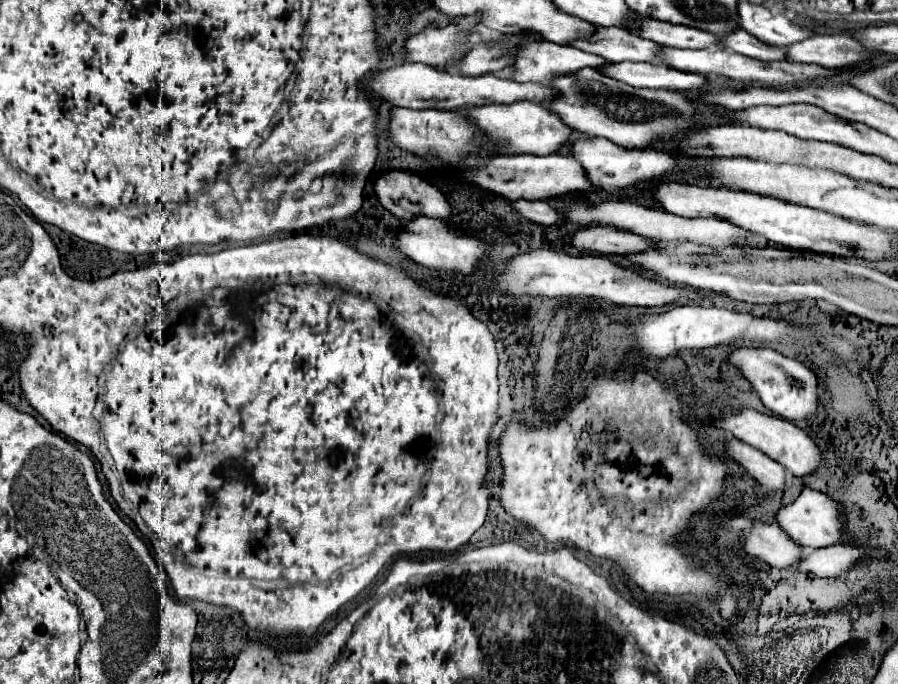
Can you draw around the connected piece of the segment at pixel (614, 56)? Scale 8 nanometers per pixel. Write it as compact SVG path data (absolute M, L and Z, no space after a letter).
M597 27L597 35L589 35L589 39L573 39L569 43L581 51L589 51L593 55L601 55L609 59L609 63L621 61L657 61L657 51L661 45L641 39L635 33L629 33L623 27Z

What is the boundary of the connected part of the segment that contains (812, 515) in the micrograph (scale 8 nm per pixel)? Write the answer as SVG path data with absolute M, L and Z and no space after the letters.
M809 487L803 489L803 493L799 495L799 499L787 507L781 507L775 513L775 523L795 541L801 543L801 547L805 549L817 549L817 547L827 547L827 545L835 545L841 543L843 539L847 539L847 535L841 533L841 519L839 519L839 509L841 505L831 501L827 495L813 491Z

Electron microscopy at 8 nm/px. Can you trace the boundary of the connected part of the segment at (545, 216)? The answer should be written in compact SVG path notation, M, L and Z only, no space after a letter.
M519 199L519 201L509 201L509 205L513 207L513 211L517 215L521 215L523 219L529 219L533 223L539 223L539 225L555 225L555 223L559 223L557 211L547 201Z

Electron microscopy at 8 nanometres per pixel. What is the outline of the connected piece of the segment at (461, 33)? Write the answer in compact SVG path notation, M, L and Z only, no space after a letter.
M457 17L455 25L449 25L445 29L435 29L435 27L427 27L425 31L421 31L419 35L413 35L407 39L405 43L405 63L425 63L425 65L433 65L433 67L445 67L447 63L453 63L453 59L461 59L461 53L457 51L463 49L467 51L467 35L475 29L477 19L475 17Z

